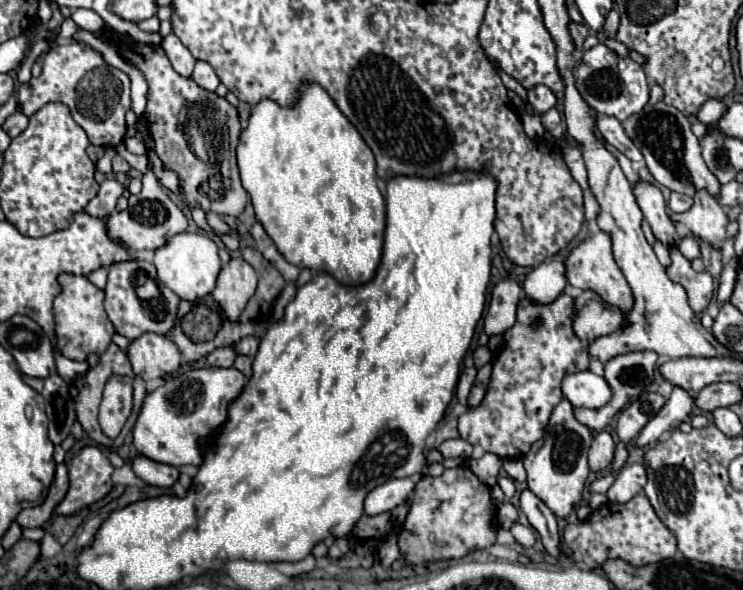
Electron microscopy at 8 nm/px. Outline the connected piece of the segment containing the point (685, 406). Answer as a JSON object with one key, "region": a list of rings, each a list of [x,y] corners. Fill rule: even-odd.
{"region":[[[674,387],[670,399],[662,407],[658,415],[654,415],[646,427],[636,437],[636,447],[648,447],[650,443],[656,443],[664,433],[674,431],[680,427],[680,423],[690,421],[690,411],[694,407],[694,399],[680,387]]]}

